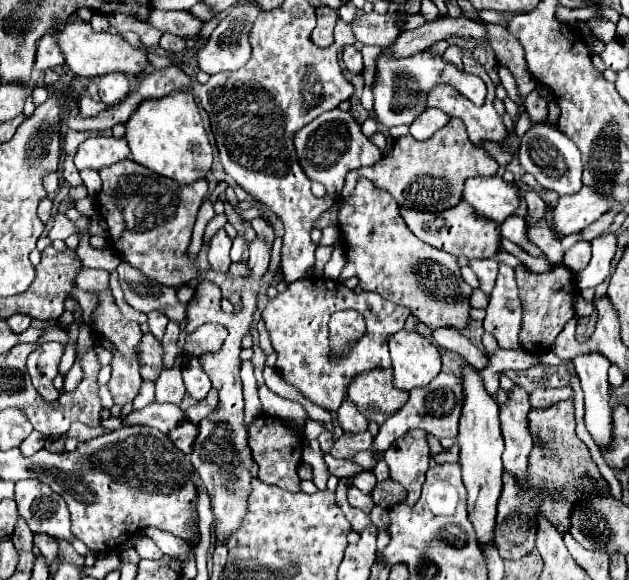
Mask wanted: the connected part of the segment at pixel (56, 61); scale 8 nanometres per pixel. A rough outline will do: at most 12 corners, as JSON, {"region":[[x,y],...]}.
{"region":[[44,35],[36,49],[36,69],[62,67],[56,37]]}

